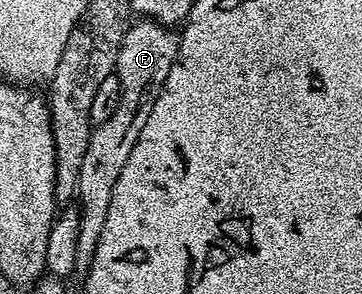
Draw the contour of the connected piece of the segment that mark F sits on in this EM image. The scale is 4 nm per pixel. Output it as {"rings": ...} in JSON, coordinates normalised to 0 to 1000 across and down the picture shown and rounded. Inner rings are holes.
{"rings":[[[401,61],[365,75],[334,139],[315,252],[315,265],[329,269],[323,279],[329,350],[307,405],[254,442],[235,548],[224,548],[224,602],[213,653],[224,779],[213,793],[210,925],[238,925],[251,905],[268,820],[279,820],[279,779],[290,779],[290,752],[301,738],[312,629],[323,629],[323,602],[334,602],[334,575],[345,575],[345,548],[356,548],[356,520],[367,520],[367,493],[378,493],[378,466],[390,466],[401,412],[412,412],[423,344],[434,344],[456,289],[456,262],[467,262],[467,235],[489,194],[492,163],[494,119],[481,102],[431,78],[423,65]]]}

